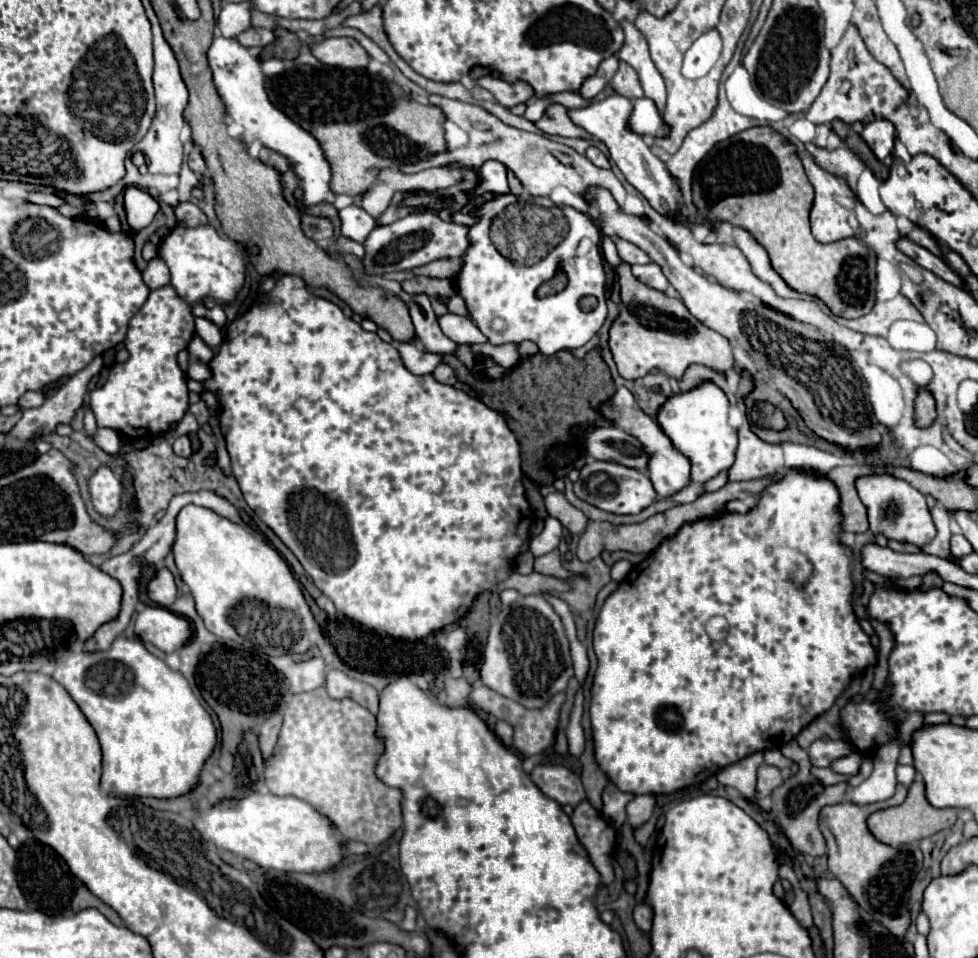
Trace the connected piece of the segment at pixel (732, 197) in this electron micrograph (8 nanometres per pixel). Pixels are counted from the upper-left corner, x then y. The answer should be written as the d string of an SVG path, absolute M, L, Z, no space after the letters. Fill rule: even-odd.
M752 128L716 144L694 172L692 200L698 214L704 218L704 224L716 226L720 222L730 222L732 226L748 230L756 242L766 248L770 264L782 280L796 292L820 298L834 316L860 318L872 310L876 288L876 254L872 254L872 250L868 250L868 246L864 246L858 238L846 238L832 244L820 244L814 240L810 232L810 210L814 204L812 184L808 182L802 162L796 156L796 148L786 144L786 140L774 130Z

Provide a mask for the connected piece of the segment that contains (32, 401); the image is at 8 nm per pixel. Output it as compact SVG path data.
M26 392L20 400L18 400L18 408L20 410L28 410L28 408L36 408L36 406L42 406L44 402L44 396L40 392Z

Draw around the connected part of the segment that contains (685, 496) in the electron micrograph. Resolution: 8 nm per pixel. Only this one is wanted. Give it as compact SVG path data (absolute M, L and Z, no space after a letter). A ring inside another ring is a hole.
M692 482L690 486L686 486L680 494L676 494L676 498L670 498L670 500L676 500L678 504L684 504L684 502L694 502L700 494L704 494L704 486L700 482Z

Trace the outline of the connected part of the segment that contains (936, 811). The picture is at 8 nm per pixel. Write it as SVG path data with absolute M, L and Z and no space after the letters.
M918 778L910 790L908 790L908 798L904 804L900 806L892 806L892 808L886 808L886 810L878 810L874 812L870 818L868 818L868 830L872 832L872 836L888 846L900 846L900 844L906 844L906 842L916 842L916 840L922 840L926 836L932 836L944 828L950 828L954 826L956 822L956 808L934 808L928 800L926 800L926 794L924 794L924 786L922 786L922 780Z

